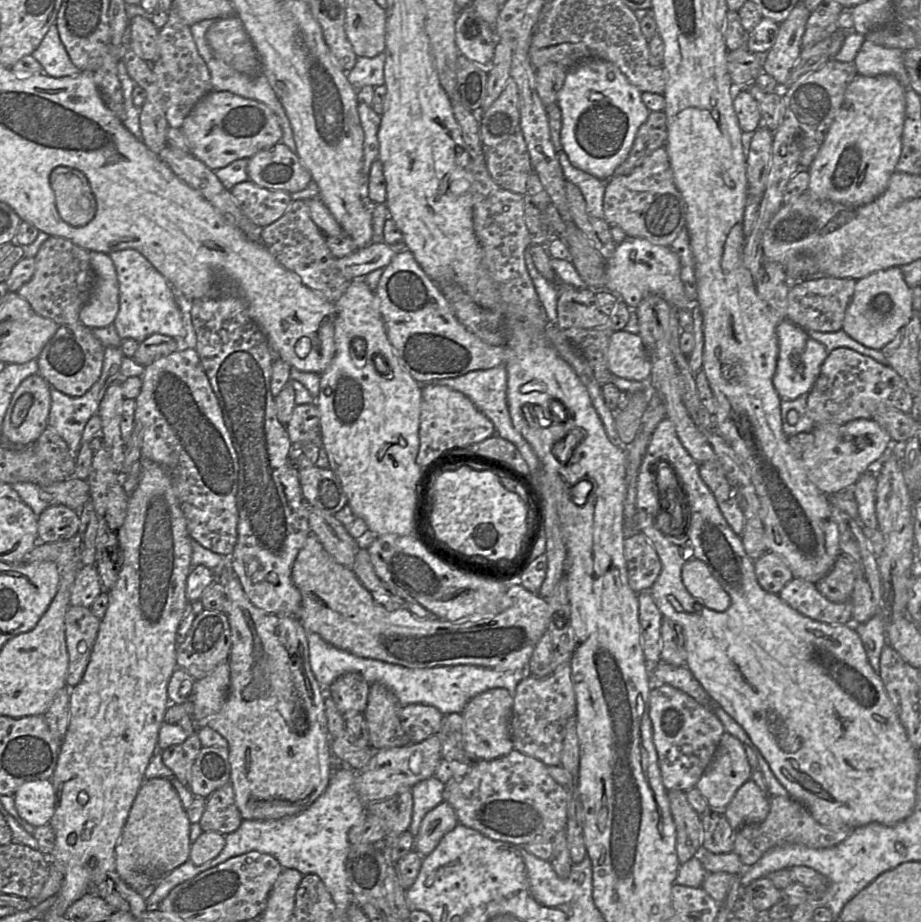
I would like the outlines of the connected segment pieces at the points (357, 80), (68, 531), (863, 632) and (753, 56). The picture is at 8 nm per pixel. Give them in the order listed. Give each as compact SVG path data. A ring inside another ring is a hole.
M384 52L374 58L357 57L353 69L347 73L349 83L356 90L384 85L385 61Z
M64 505L45 509L38 517L39 543L60 542L74 537L80 527L79 514Z
M884 607L867 622L855 624L855 630L861 638L868 660L876 673L880 672L880 657L883 648L887 645L886 626L889 611Z
M747 48L728 51L727 69L734 85L746 86L763 72L763 57L766 53L752 53Z

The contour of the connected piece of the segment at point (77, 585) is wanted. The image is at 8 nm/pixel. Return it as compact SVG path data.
M96 565L84 566L72 587L70 605L90 608L103 591Z

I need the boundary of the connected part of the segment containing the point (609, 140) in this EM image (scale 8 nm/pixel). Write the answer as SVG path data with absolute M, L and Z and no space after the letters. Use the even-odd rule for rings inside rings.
M592 58L568 69L557 101L561 110L560 141L562 150L571 164L602 180L609 180L615 169L627 158L639 128L649 115L649 110L641 99L642 92L632 85L621 70L613 63Z

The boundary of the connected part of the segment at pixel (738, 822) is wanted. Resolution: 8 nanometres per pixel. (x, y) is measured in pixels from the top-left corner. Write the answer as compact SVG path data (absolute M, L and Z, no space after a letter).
M748 780L736 792L725 815L730 826L737 831L744 825L763 822L769 810L768 790L764 792L755 782Z

